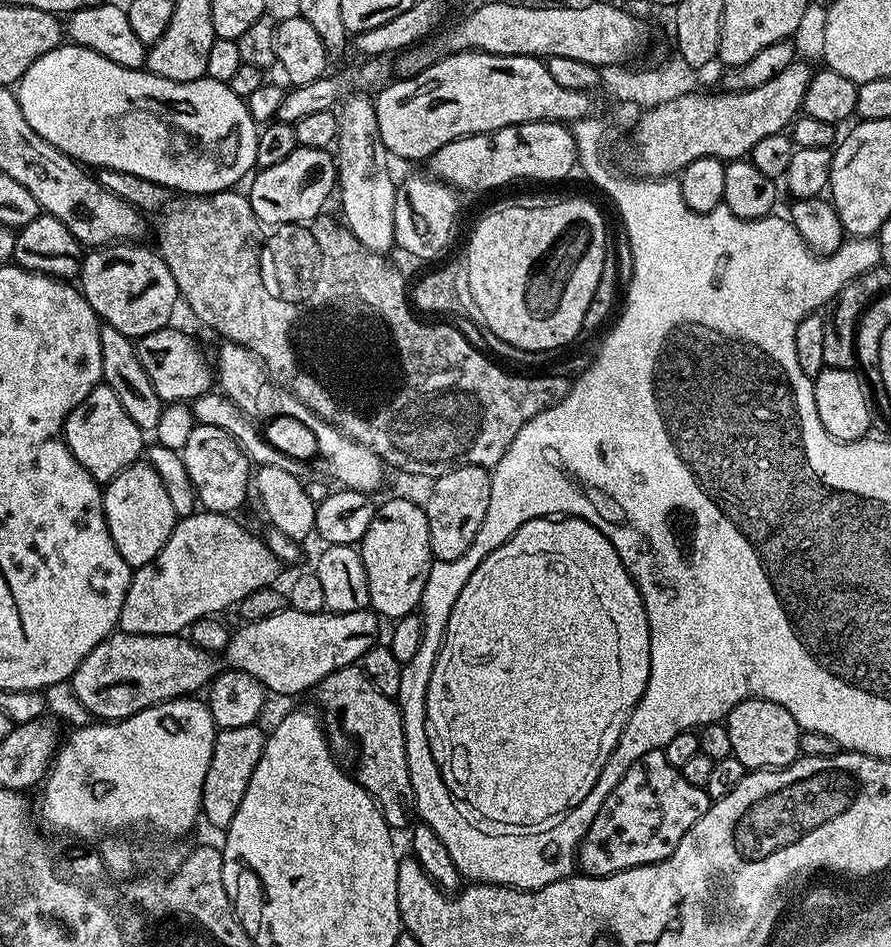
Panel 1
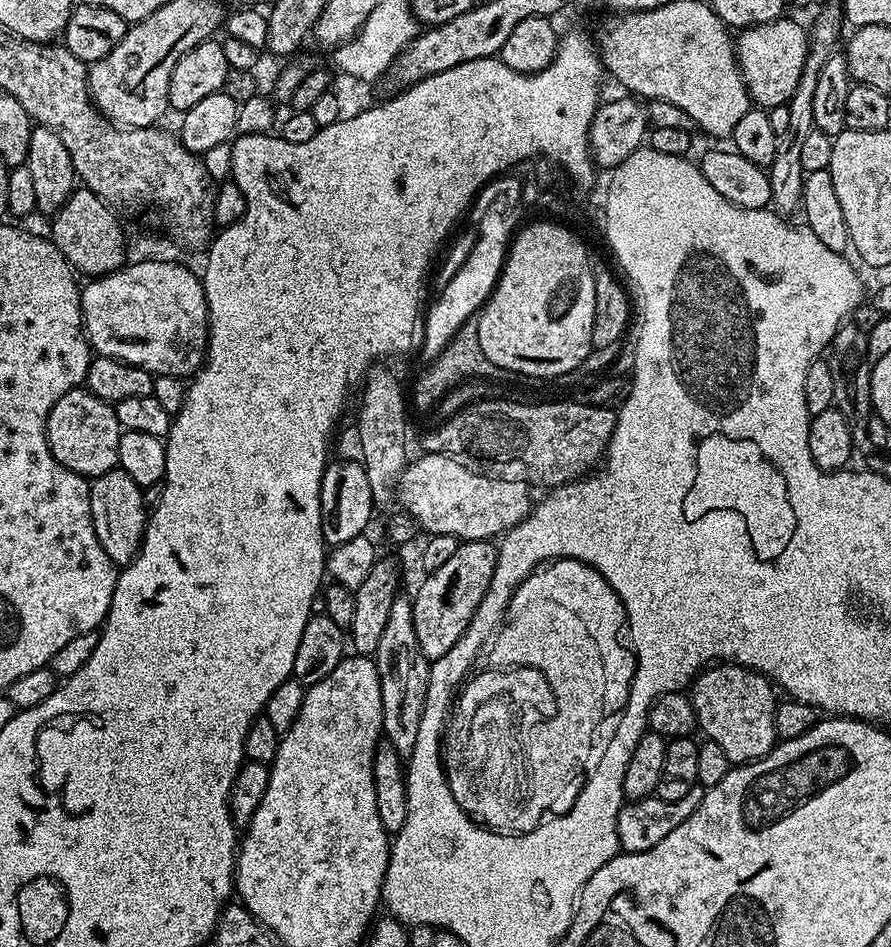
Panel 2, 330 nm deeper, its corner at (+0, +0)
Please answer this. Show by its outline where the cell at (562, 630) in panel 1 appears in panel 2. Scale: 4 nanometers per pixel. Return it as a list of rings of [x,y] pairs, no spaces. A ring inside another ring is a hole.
[[[563,559],[551,561],[537,568],[535,572],[531,572],[531,574],[514,589],[506,605],[503,621],[498,628],[498,633],[500,632],[500,634],[493,644],[491,641],[490,647],[486,652],[486,660],[488,656],[489,662],[498,669],[496,672],[484,672],[481,676],[473,675],[471,679],[463,685],[458,699],[452,705],[450,719],[446,725],[446,735],[442,741],[444,773],[448,779],[450,794],[454,794],[454,802],[458,802],[458,806],[461,810],[473,817],[477,824],[485,828],[490,828],[493,832],[503,832],[505,834],[533,832],[533,830],[537,828],[539,824],[543,824],[545,820],[566,814],[566,810],[570,810],[574,806],[574,798],[578,798],[584,781],[588,778],[590,765],[594,760],[592,747],[596,744],[596,731],[598,731],[608,719],[609,723],[613,717],[622,711],[626,698],[628,697],[628,691],[632,685],[632,675],[636,669],[636,658],[630,651],[629,645],[622,639],[622,633],[625,631],[625,628],[624,607],[618,598],[618,594],[610,586],[610,582],[606,582],[606,578],[602,578],[602,574],[598,574],[598,570],[594,570],[589,564],[583,564],[581,560]],[[515,667],[533,668],[542,673],[556,699],[556,712],[545,724],[541,724],[534,732],[526,730],[526,728],[522,728],[522,730],[512,730],[512,732],[510,732],[510,726],[512,726],[514,718],[522,712],[518,706],[512,708],[512,706],[508,706],[508,704],[502,704],[502,702],[506,700],[506,692],[508,692],[506,670],[511,670]]]

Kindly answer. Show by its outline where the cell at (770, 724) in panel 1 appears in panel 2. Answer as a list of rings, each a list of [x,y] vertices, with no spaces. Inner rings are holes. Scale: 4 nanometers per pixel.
[[[717,662],[705,668],[690,685],[690,695],[699,731],[701,733],[704,731],[703,735],[707,739],[718,742],[726,758],[736,766],[760,760],[776,747],[778,737],[774,726],[774,714],[778,696],[775,694],[777,695],[772,681],[761,672],[753,672],[751,668],[744,668],[741,664],[727,662]]]

